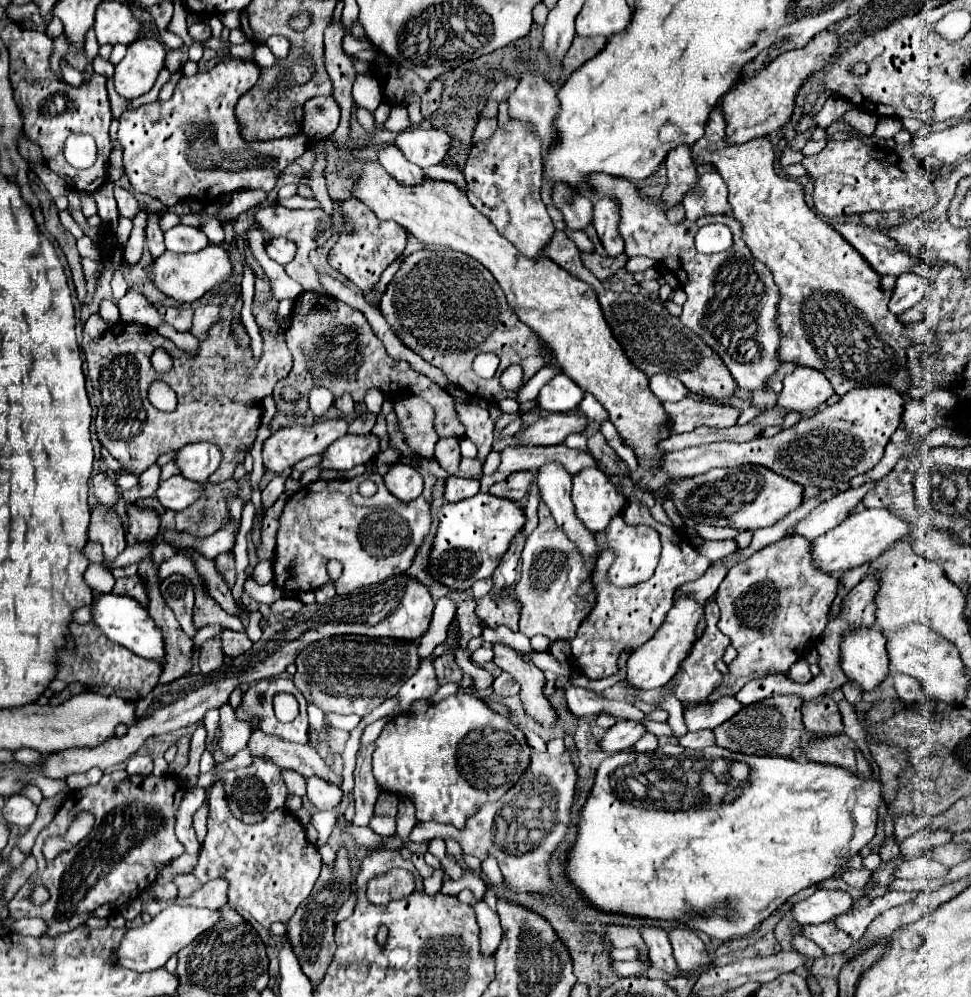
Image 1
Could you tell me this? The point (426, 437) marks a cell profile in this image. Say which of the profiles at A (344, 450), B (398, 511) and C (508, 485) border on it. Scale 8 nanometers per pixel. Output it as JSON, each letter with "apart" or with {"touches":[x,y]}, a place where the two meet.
{"A":"apart","B":"apart","C":"apart"}

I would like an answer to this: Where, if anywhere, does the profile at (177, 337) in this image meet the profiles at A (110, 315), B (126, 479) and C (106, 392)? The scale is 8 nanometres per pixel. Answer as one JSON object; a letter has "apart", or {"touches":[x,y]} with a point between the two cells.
{"A":"apart","B":"apart","C":{"touches":[176,345]}}

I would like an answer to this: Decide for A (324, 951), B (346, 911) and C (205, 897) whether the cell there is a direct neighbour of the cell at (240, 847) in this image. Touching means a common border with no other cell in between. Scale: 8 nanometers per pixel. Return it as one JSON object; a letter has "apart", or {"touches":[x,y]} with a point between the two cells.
{"A":{"touches":[308,895]},"B":"apart","C":{"touches":[226,880]}}

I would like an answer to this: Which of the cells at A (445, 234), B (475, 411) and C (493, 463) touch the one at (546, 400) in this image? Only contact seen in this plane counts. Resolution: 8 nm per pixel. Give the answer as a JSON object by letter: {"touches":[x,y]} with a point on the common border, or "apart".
{"A":{"touches":[574,381]},"B":"apart","C":"apart"}

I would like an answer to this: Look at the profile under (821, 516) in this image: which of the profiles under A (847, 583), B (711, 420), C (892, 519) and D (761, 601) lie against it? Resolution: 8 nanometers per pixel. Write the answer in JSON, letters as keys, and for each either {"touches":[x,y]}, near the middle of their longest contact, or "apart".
{"A":"apart","B":"apart","C":{"touches":[834,527]},"D":{"touches":[802,536]}}

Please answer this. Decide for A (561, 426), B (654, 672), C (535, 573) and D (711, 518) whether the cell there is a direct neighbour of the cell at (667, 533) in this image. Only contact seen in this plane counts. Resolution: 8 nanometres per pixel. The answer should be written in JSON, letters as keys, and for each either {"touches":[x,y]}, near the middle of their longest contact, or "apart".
{"A":"apart","B":{"touches":[659,626]},"C":{"touches":[583,620]},"D":"apart"}

